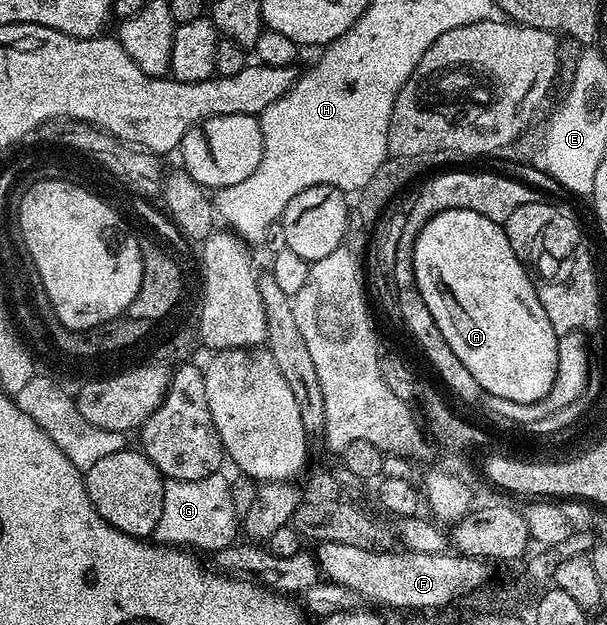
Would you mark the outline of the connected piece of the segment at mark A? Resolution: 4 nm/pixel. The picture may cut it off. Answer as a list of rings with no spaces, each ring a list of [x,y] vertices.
[[[442,211],[422,227],[414,243],[413,267],[418,291],[449,343],[450,351],[458,355],[483,392],[488,397],[500,397],[501,402],[513,401],[525,407],[532,407],[535,401],[536,404],[543,402],[561,372],[558,351],[562,341],[538,299],[527,269],[518,259],[514,247],[510,247],[510,239],[503,228],[476,211]]]

